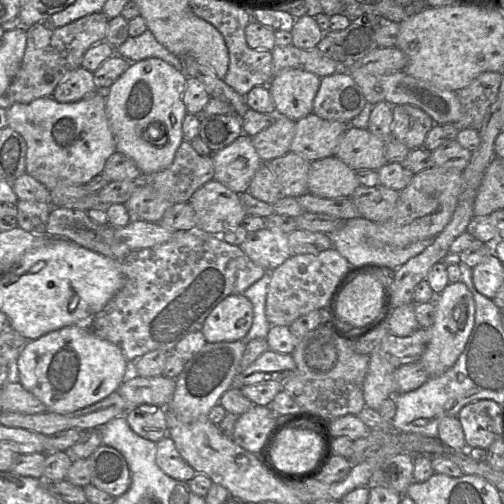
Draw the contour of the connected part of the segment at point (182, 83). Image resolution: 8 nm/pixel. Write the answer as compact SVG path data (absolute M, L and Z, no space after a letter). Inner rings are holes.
M147 58L135 63L105 92L106 113L112 130L116 152L131 158L143 175L168 168L183 140L182 123L187 114L183 102L187 76L159 58ZM152 123L165 128L166 142L156 145L148 139L146 130Z

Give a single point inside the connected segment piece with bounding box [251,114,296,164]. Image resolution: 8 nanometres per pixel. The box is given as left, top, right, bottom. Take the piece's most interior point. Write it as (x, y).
(274, 141)

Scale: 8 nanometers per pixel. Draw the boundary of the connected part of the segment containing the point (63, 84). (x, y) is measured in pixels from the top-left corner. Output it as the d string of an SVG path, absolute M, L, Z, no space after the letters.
M80 67L67 73L53 91L52 97L59 103L73 103L98 91L93 73Z

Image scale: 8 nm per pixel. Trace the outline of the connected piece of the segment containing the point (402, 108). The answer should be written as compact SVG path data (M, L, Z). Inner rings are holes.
M409 104L392 106L392 115L390 138L402 142L411 150L423 146L427 133L435 124L426 112Z

